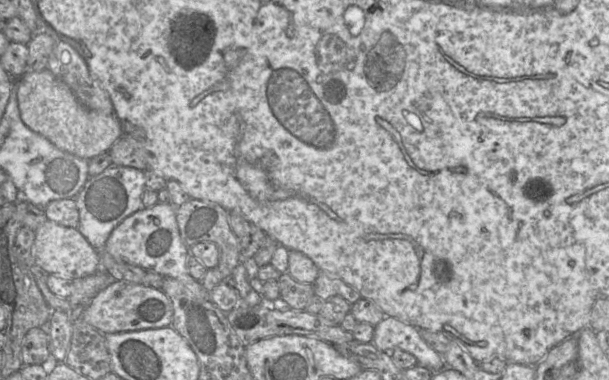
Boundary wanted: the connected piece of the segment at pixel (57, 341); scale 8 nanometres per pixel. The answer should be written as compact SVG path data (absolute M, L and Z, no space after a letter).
M52 310L48 324L45 327L49 335L49 351L59 363L65 363L73 332L73 321L69 312Z

